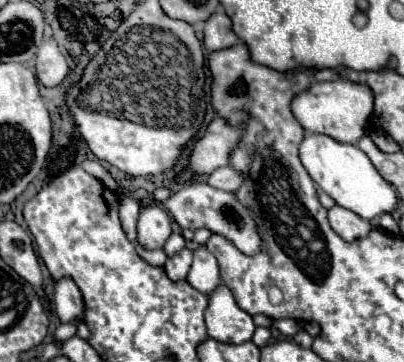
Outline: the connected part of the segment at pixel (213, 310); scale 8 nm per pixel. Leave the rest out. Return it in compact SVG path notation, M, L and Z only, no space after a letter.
M221 284L209 296L209 306L205 310L205 324L209 336L225 344L249 342L255 332L253 318L237 306L231 290L225 284Z

